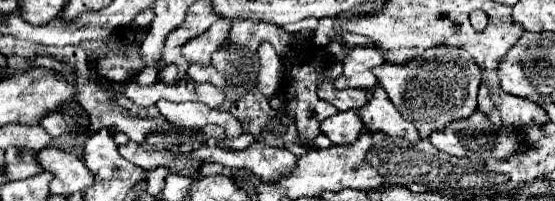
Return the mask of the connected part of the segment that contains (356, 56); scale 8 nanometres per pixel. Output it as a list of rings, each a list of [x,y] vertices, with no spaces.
[[[353,47],[347,51],[343,59],[343,73],[339,79],[333,81],[337,89],[353,87],[353,89],[367,89],[377,83],[373,75],[373,67],[381,65],[385,59],[377,47]]]

